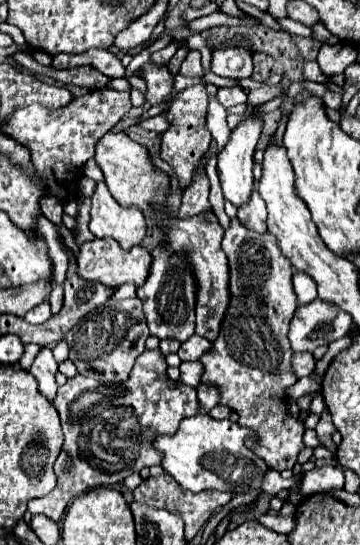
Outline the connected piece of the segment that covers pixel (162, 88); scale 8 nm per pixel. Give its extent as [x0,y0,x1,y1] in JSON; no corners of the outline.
[143,62,173,104]

